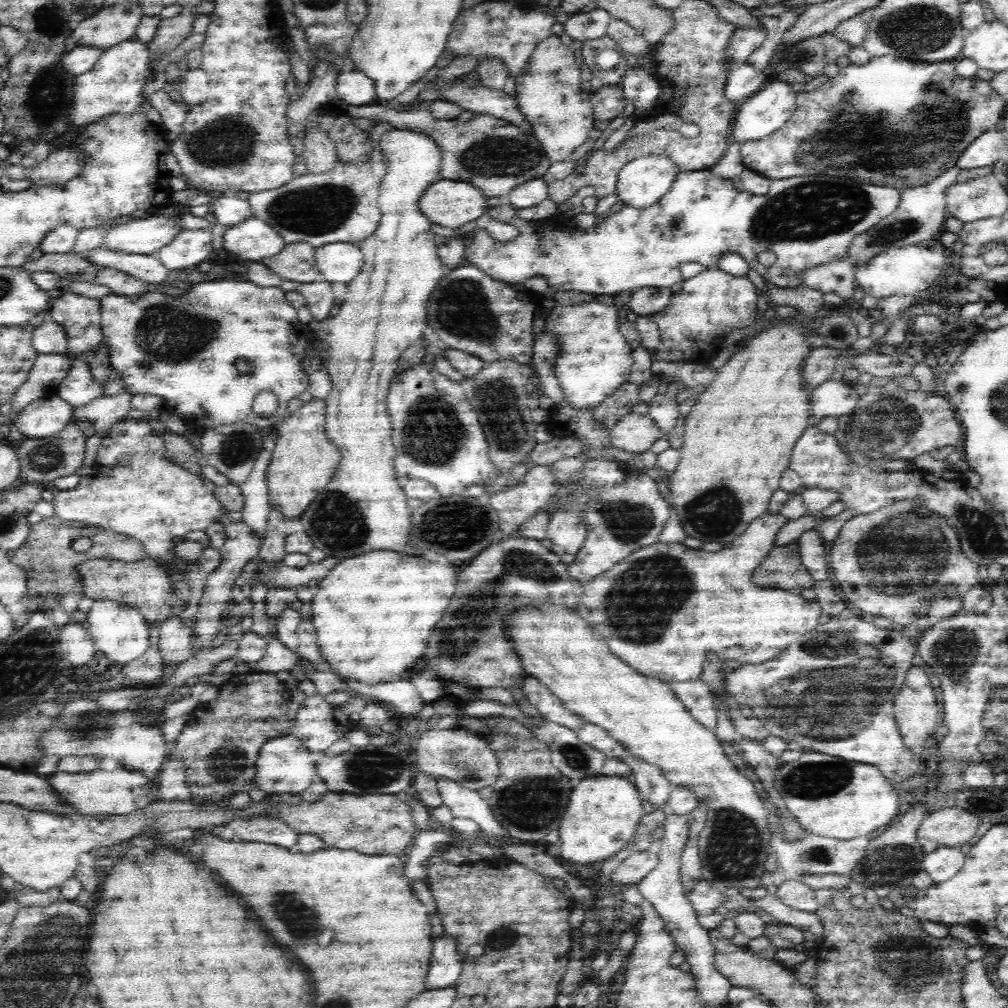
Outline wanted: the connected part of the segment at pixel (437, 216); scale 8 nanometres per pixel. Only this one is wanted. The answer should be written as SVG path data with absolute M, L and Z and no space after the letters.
M441 178L422 196L420 211L434 225L458 228L478 220L486 212L488 199L471 184Z

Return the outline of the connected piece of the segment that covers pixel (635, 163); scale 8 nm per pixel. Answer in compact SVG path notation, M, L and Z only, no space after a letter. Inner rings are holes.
M642 153L628 161L617 178L618 200L636 208L656 204L680 175L676 163L660 153Z

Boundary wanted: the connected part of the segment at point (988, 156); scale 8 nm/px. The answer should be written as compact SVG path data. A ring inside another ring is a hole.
M998 130L984 132L972 145L968 146L957 164L960 168L982 168L990 166L998 158L1003 158L1003 136Z

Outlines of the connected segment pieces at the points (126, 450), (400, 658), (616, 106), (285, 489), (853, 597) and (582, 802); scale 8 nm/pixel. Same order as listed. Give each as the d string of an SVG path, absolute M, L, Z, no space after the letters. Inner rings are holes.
M125 417L108 428L109 435L99 448L91 474L81 477L80 484L72 490L56 492L52 504L56 516L62 520L78 521L106 532L129 536L143 544L146 556L152 558L164 556L169 562L176 562L179 565L179 559L173 550L176 542L192 530L204 531L207 526L218 522L220 514L228 512L221 507L213 491L204 486L198 475L190 474L169 461L161 440L150 429L148 423L146 417L143 419Z
M376 550L376 552L366 552L362 556L354 556L350 560L344 560L340 562L338 566L334 566L326 580L322 580L320 584L320 594L314 597L312 600L313 622L318 630L318 640L320 640L320 646L322 646L322 654L326 658L326 662L336 668L340 674L348 678L354 678L356 681L360 681L366 684L376 684L382 682L384 678L392 676L392 674L402 674L406 672L424 652L424 642L426 638L430 636L430 632L434 630L434 624L440 620L446 604L450 602L450 598L454 596L454 590L456 590L456 576L458 576L458 570L452 562L448 562L446 558L442 556L432 556L428 552L424 554L398 554L398 552L392 552L392 550Z
M620 83L613 87L603 86L598 92L591 94L589 101L593 110L593 125L598 129L607 128L614 118L624 114L628 106Z
M314 401L304 404L296 412L287 415L287 419L276 430L276 444L274 445L268 470L266 470L266 488L269 505L283 516L284 520L298 520L310 508L317 494L332 481L332 476L339 466L340 453L325 435L326 404L324 401Z
M896 502L845 522L831 542L826 561L834 572L834 586L844 594L844 602L862 614L888 618L900 626L916 624L912 612L928 596L954 584L960 596L936 600L930 618L926 622L922 620L922 626L916 626L918 632L924 633L961 612L964 594L978 585L979 566L963 555L956 533L945 520L911 502ZM932 620L936 620L936 624L932 624Z
M596 776L582 777L580 782L574 782L574 786L570 791L567 808L562 816L560 824L560 844L561 854L569 862L569 867L586 866L596 862L602 862L605 858L612 857L620 848L624 848L634 835L635 829L638 827L640 820L644 817L643 813L643 797L636 788L631 777L618 776Z

